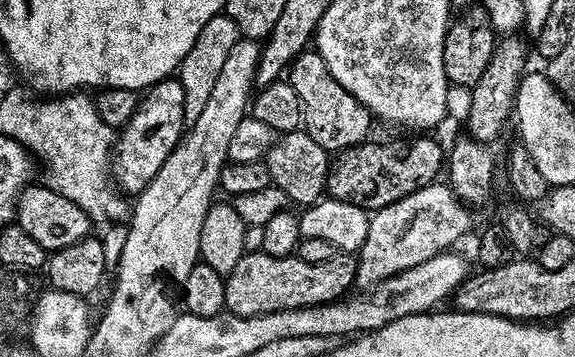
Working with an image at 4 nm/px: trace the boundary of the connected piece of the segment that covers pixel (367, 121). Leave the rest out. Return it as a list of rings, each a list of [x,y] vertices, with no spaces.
[[[305,50],[296,58],[289,69],[289,83],[297,90],[297,98],[301,98],[303,107],[303,124],[305,130],[329,154],[338,154],[344,148],[352,148],[354,144],[362,144],[371,132],[373,117],[367,108],[333,78],[320,58],[318,52]]]

